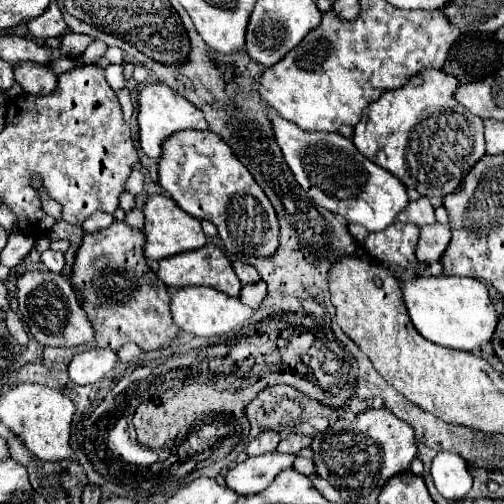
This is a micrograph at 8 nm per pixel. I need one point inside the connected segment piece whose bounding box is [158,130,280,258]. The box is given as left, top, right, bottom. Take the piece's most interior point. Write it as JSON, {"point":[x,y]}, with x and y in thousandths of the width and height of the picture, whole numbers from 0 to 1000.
{"point":[393,335]}

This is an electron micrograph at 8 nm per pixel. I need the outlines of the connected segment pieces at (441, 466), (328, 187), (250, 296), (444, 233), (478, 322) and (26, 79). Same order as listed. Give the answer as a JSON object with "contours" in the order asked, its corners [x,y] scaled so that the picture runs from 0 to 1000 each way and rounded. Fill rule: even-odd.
{"contours":[[[[869,897],[857,913],[857,948],[865,972],[889,988],[921,988],[937,968],[937,944],[925,917],[901,897]]],[[[536,218],[536,238],[544,246],[552,290],[560,294],[591,365],[635,409],[683,429],[694,442],[726,448],[734,460],[774,448],[790,421],[810,409],[813,393],[806,369],[782,345],[718,310],[698,278],[671,262],[603,262],[587,246],[556,234],[544,218]]],[[[508,560],[508,563],[492,563],[492,567],[484,567],[480,575],[476,575],[476,595],[484,599],[484,603],[492,603],[492,607],[500,607],[504,615],[512,615],[516,611],[516,603],[520,603],[520,595],[528,591],[528,563],[520,563],[520,560]]],[[[857,444],[833,452],[829,476],[829,520],[853,524],[873,516],[877,500],[889,492],[893,480],[893,448],[889,444]]],[[[825,548],[813,560],[798,560],[802,599],[825,655],[853,679],[901,694],[948,698],[960,679],[972,679],[984,647],[988,619],[968,583],[960,560],[917,548]]],[[[36,127],[28,135],[32,163],[48,183],[67,190],[103,187],[111,175],[111,147],[83,127]]]]}

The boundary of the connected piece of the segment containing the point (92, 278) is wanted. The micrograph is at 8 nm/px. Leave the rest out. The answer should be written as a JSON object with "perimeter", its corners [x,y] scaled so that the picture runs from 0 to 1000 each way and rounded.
{"perimeter":[[[226,437],[214,452],[167,464],[151,496],[139,563],[163,579],[163,611],[190,655],[190,687],[198,690],[230,698],[250,679],[266,679],[282,698],[325,694],[357,655],[337,623],[333,571],[286,512],[286,480],[282,456]]]}

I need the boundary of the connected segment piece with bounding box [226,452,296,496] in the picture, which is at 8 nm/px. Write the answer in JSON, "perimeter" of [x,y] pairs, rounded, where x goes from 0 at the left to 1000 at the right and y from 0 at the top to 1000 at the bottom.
{"perimeter":[[[556,897],[488,909],[448,940],[448,964],[468,980],[520,976],[560,933],[575,929],[587,905],[560,905]]]}

